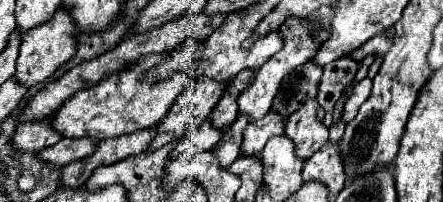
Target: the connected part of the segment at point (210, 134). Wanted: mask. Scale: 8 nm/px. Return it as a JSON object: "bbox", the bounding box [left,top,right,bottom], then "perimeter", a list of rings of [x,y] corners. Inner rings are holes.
{"bbox":[186,117,224,151],"perimeter":[[[208,117],[208,119],[202,123],[202,127],[198,129],[198,133],[192,133],[192,135],[190,135],[190,131],[188,131],[188,133],[186,133],[186,139],[190,139],[190,141],[198,147],[198,151],[210,151],[214,145],[220,143],[222,135],[224,135],[224,131],[222,131],[222,129],[216,129],[214,123],[212,123],[212,119]]]}

